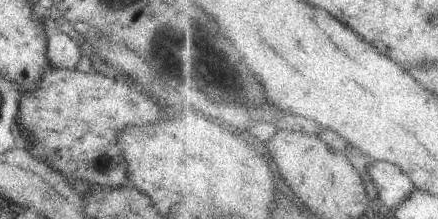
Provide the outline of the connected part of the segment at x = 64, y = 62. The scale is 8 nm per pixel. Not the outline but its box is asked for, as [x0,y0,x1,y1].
[45,29,81,70]

